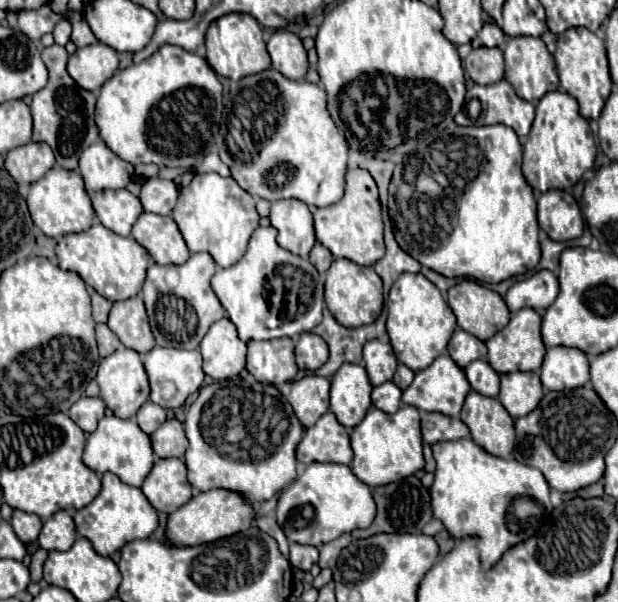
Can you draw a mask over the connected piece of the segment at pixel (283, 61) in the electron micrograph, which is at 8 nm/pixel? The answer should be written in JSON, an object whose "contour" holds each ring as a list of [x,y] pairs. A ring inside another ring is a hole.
{"contour":[[[276,30],[268,40],[268,54],[272,58],[272,68],[290,80],[304,80],[308,70],[306,50],[302,40],[286,30]]]}

